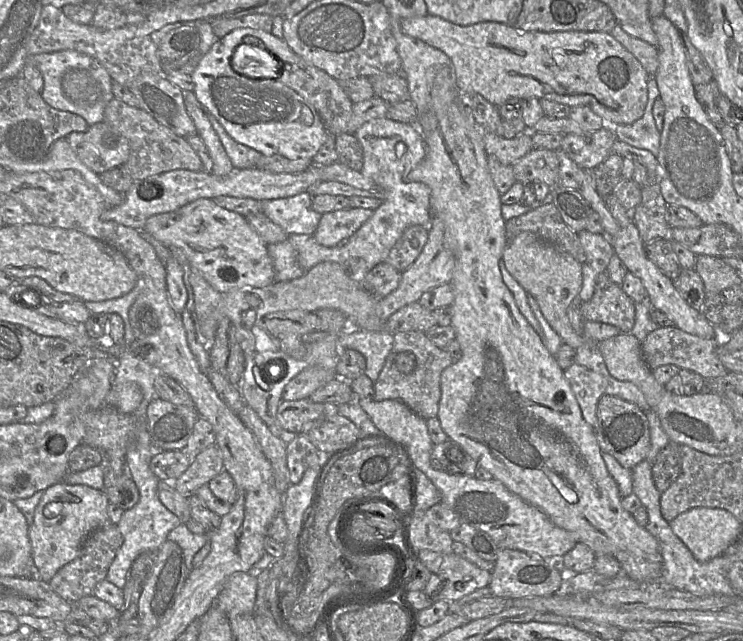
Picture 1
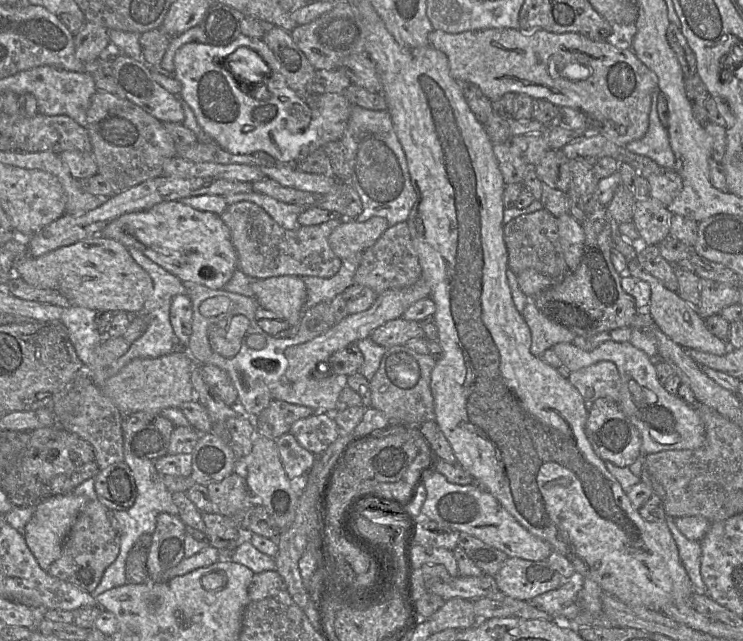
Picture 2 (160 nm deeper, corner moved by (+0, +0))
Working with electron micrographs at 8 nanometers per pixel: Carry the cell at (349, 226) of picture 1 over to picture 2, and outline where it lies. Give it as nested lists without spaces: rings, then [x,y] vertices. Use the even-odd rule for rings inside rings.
[[[248,201],[228,205],[220,217],[230,232],[237,254],[237,269],[249,277],[264,279],[292,275],[330,278],[341,267],[342,260],[331,250],[328,239],[344,218],[287,230],[278,225],[263,208]]]

